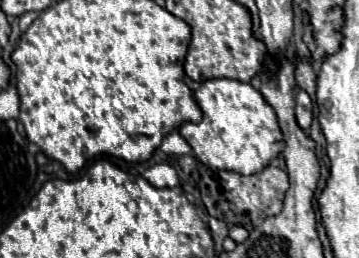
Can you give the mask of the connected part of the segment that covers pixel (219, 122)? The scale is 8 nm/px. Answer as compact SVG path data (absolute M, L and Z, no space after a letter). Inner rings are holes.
M209 79L201 83L193 95L199 109L203 111L203 119L201 123L183 123L179 133L191 145L195 157L203 165L251 175L261 171L283 151L285 141L273 107L249 83L233 79Z

